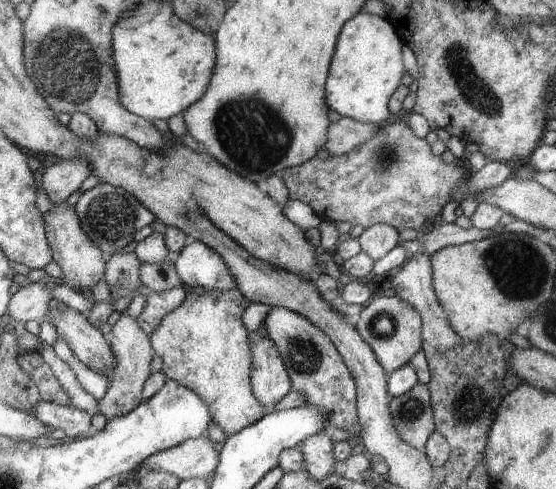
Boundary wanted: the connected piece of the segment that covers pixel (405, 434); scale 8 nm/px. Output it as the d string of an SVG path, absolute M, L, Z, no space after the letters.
M418 383L408 393L392 399L388 409L398 437L414 449L424 449L426 441L436 431L430 391Z

